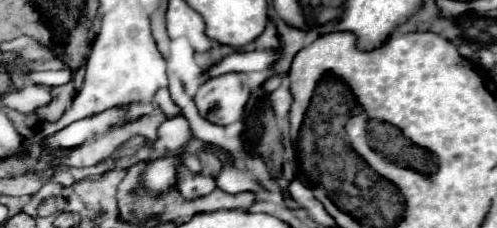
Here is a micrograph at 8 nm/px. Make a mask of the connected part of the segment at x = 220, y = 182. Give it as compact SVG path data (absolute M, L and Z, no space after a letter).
M219 153L219 157L225 161L221 175L217 177L217 187L223 189L226 193L237 194L241 192L256 192L260 189L260 184L249 177L245 177L245 173L235 171L235 167L229 163L225 153Z

